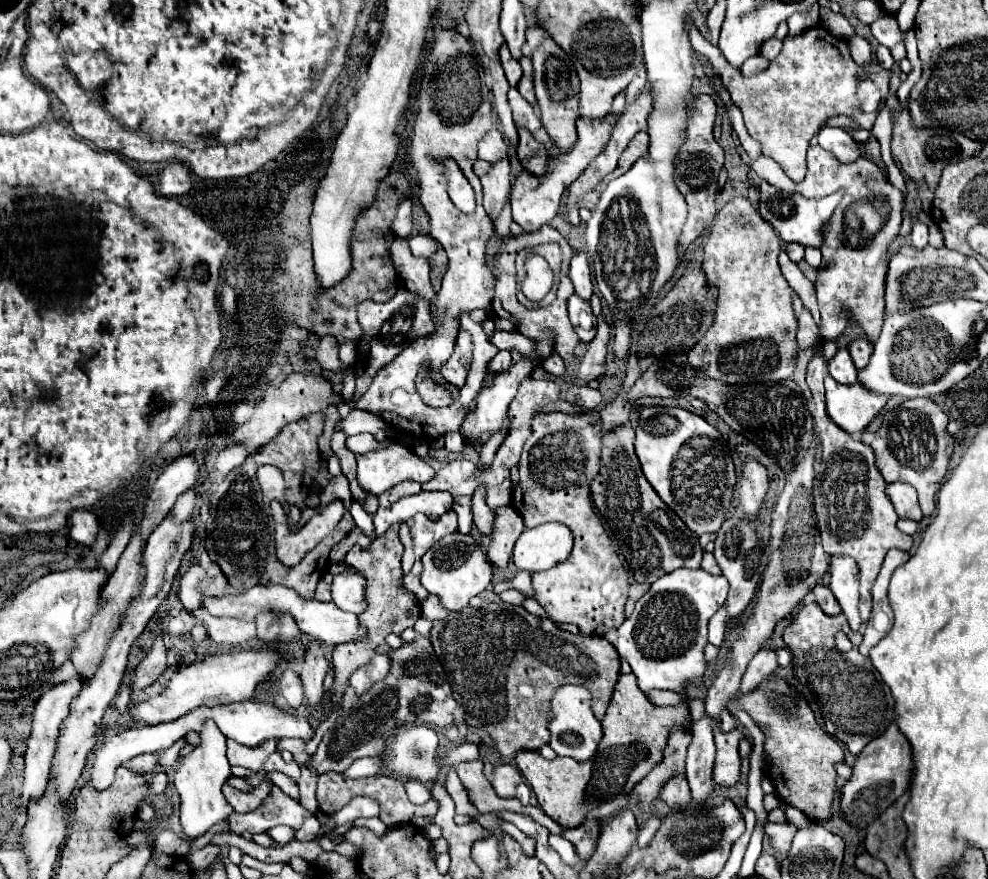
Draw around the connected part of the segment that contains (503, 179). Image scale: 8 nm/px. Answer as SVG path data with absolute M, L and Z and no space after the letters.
M507 157L499 159L491 165L491 171L481 177L483 185L483 205L485 211L491 215L491 219L497 219L501 213L501 207L511 191L511 163Z

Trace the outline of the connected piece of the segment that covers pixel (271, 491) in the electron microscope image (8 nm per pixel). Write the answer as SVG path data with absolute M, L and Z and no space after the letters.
M263 465L257 471L257 479L263 491L263 503L271 503L273 499L277 499L279 503L283 503L285 494L285 480L283 473L277 467L271 465Z

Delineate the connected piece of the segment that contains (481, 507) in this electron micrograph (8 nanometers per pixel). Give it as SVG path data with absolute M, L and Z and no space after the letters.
M475 491L475 495L473 495L473 523L477 525L477 529L483 535L489 535L493 519L495 519L493 509L487 507L487 503L483 499L483 491Z

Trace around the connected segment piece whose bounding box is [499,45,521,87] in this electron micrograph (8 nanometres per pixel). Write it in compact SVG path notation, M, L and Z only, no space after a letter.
M503 45L499 49L499 55L501 55L501 65L505 69L505 75L507 75L507 81L511 87L517 87L519 85L519 79L521 79L521 65L511 57L509 49Z

